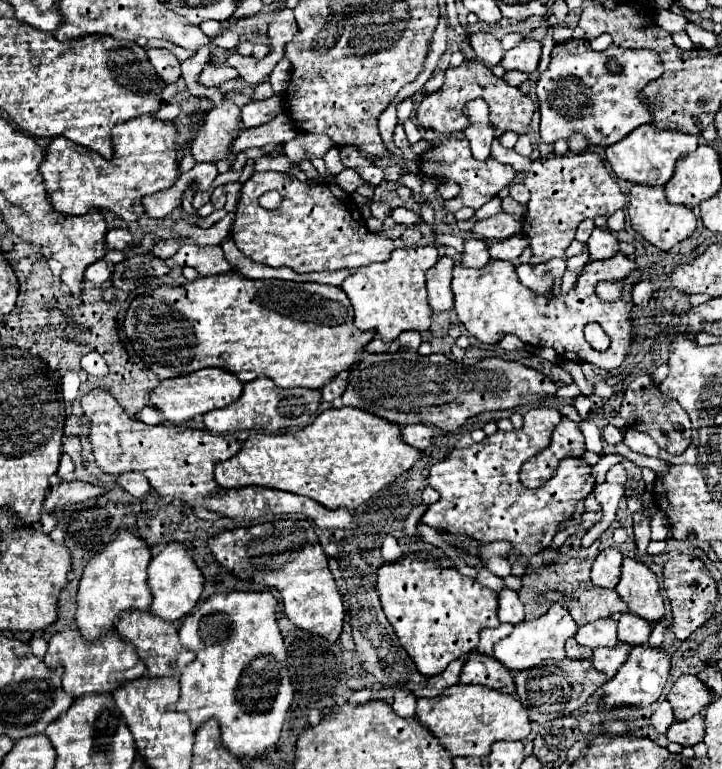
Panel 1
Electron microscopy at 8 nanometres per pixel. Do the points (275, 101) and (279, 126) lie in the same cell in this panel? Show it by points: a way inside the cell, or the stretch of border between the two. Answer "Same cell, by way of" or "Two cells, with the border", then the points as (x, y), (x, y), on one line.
Two cells, with the border (244, 130), (255, 128), (255, 126), (261, 126), (261, 124), (266, 124), (267, 122), (270, 122), (273, 118), (275, 118), (277, 114), (283, 112)

